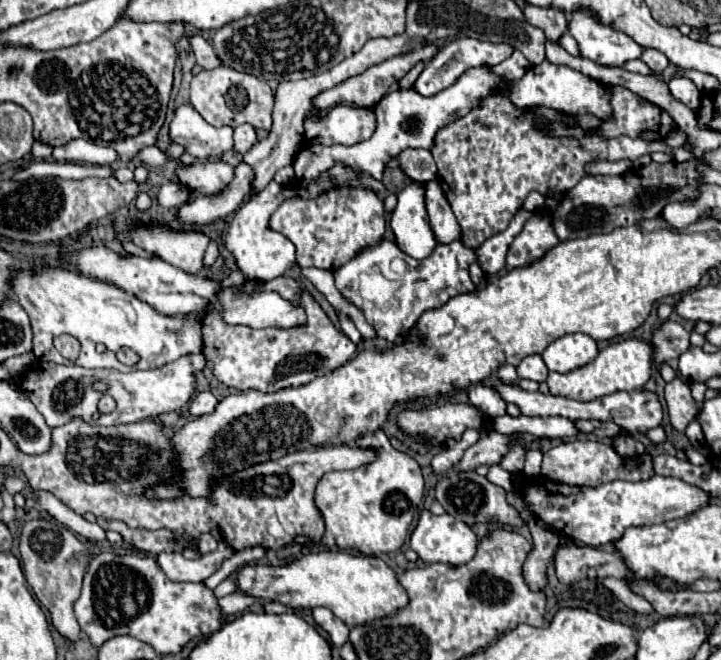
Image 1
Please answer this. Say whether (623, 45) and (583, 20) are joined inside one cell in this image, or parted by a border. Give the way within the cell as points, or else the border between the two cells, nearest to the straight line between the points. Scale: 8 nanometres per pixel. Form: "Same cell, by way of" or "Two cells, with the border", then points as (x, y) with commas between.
Same cell, by way of (623, 49), (589, 43)

